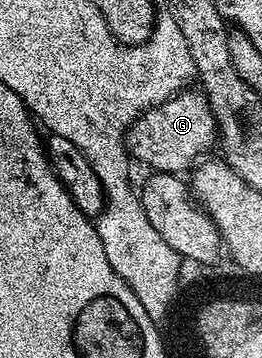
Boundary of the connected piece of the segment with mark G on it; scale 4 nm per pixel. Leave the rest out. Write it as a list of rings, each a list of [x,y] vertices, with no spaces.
[[[190,88],[174,98],[170,98],[164,104],[148,108],[138,116],[126,129],[124,139],[124,150],[127,155],[130,154],[138,162],[143,162],[146,166],[151,166],[151,171],[159,174],[181,175],[182,170],[189,171],[199,160],[205,159],[210,149],[215,149],[216,139],[218,138],[218,125],[214,123],[214,116],[210,111],[210,105],[205,94],[197,89]]]

